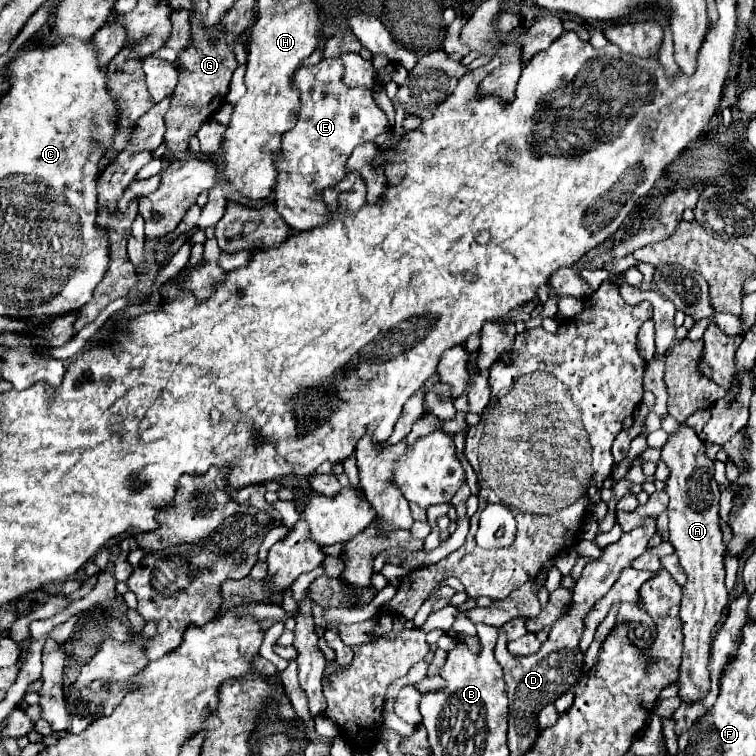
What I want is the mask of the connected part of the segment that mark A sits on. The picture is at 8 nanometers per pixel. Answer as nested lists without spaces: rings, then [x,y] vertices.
[[[679,424],[679,428],[669,434],[663,446],[663,462],[669,468],[669,478],[665,482],[665,492],[669,496],[669,542],[673,544],[679,564],[687,574],[687,584],[683,586],[681,600],[681,622],[685,634],[679,696],[685,702],[699,700],[709,688],[709,646],[711,632],[721,618],[723,608],[729,602],[729,592],[725,588],[725,566],[723,566],[723,538],[719,530],[719,484],[713,480],[713,460],[705,454],[705,444],[697,436],[695,428],[689,424]]]

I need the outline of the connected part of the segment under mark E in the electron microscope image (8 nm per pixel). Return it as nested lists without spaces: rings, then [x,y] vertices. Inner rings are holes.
[[[327,58],[315,66],[301,66],[297,72],[297,82],[301,82],[301,112],[297,124],[287,130],[281,140],[275,202],[283,220],[299,232],[321,226],[329,220],[331,210],[323,202],[321,192],[335,188],[347,176],[345,164],[351,152],[359,144],[371,142],[381,132],[391,130],[385,112],[373,98],[373,90],[365,86],[349,88],[341,78],[343,64],[339,58]]]

